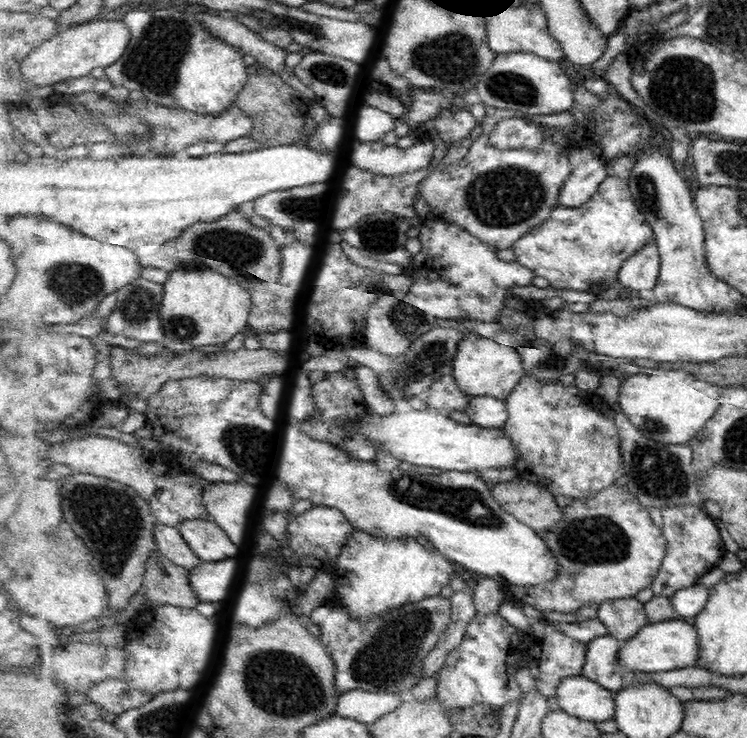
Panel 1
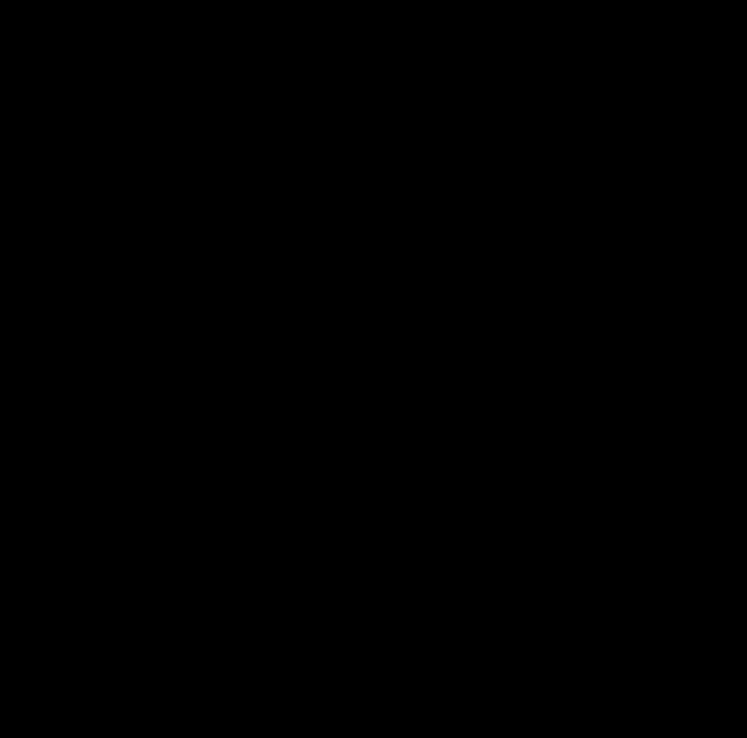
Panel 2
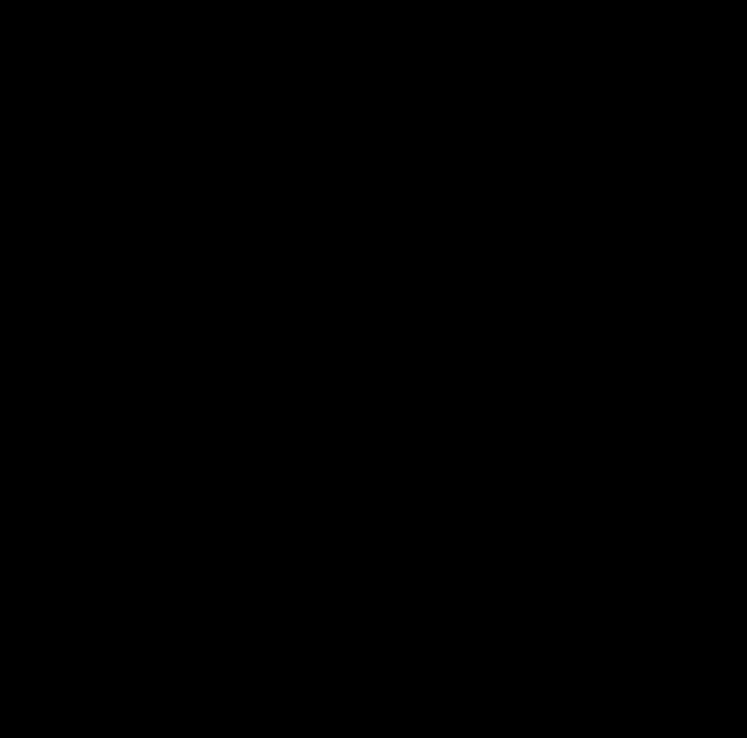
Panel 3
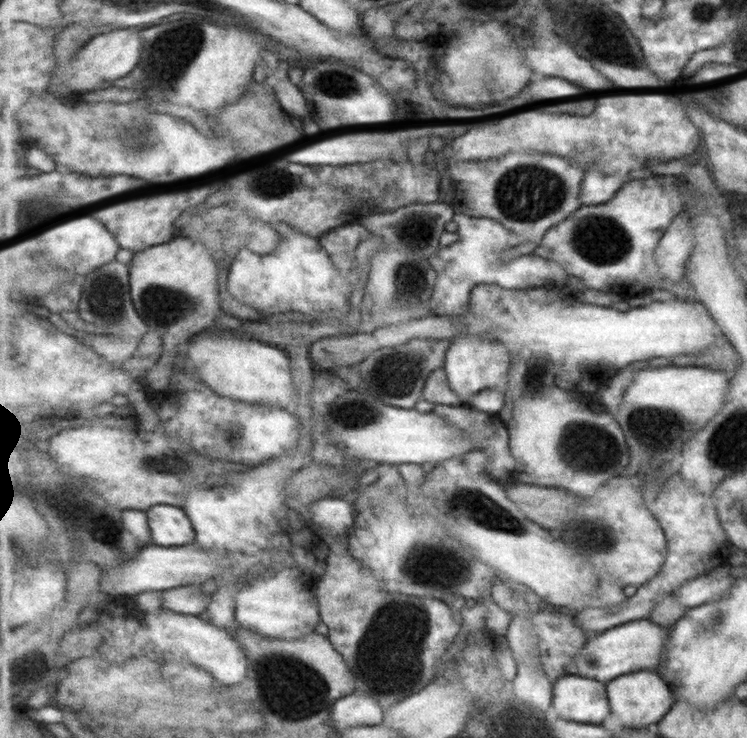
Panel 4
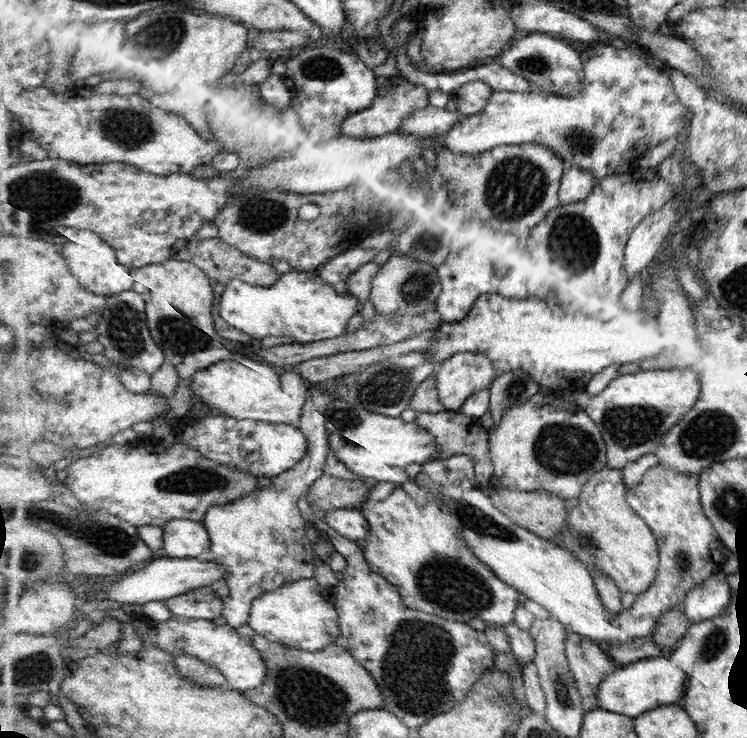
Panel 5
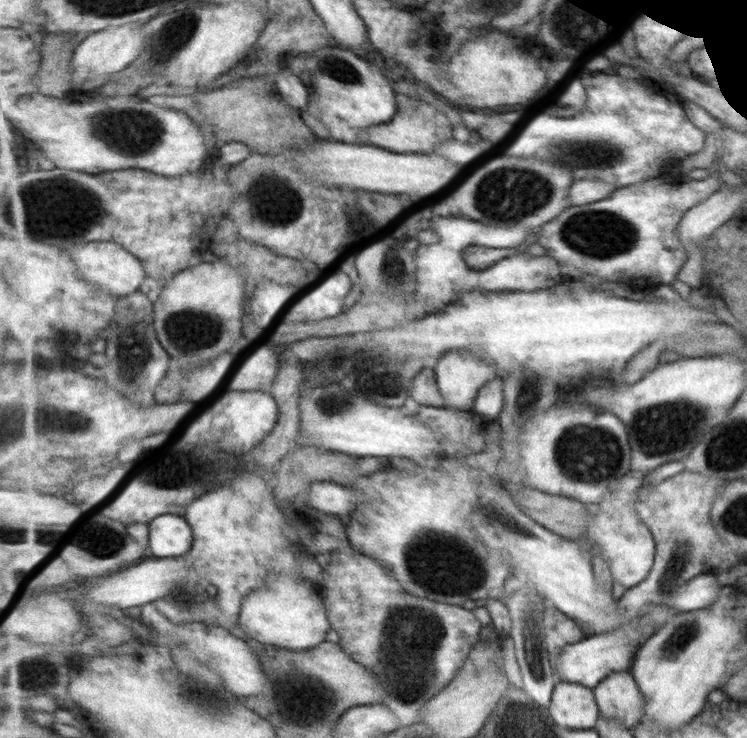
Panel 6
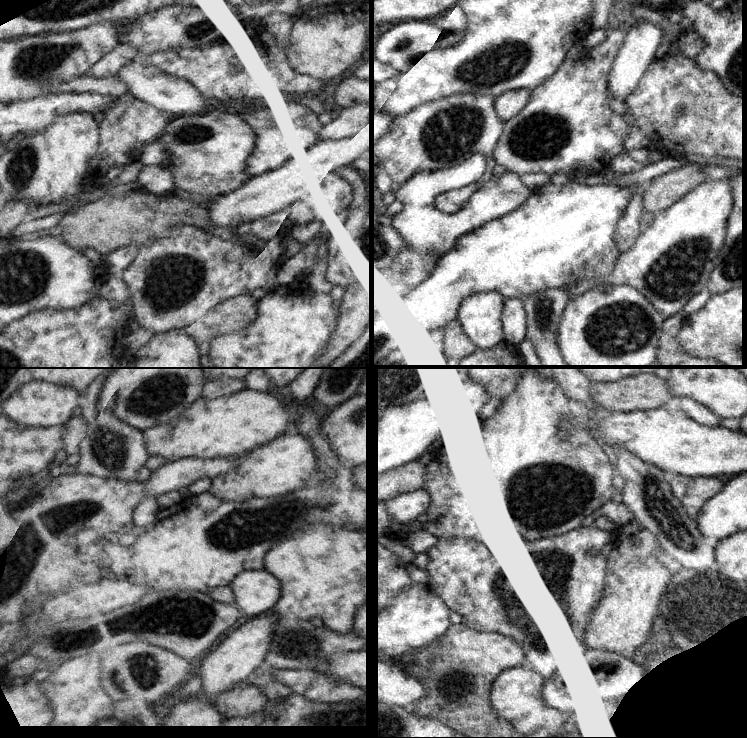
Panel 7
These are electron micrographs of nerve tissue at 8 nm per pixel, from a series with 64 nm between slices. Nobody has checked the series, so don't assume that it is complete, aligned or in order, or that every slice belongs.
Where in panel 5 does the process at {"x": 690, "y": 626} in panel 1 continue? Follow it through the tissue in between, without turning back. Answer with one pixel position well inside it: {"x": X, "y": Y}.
{"x": 633, "y": 690}

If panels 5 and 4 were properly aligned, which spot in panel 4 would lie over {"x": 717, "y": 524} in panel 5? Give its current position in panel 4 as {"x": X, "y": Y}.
{"x": 731, "y": 528}

